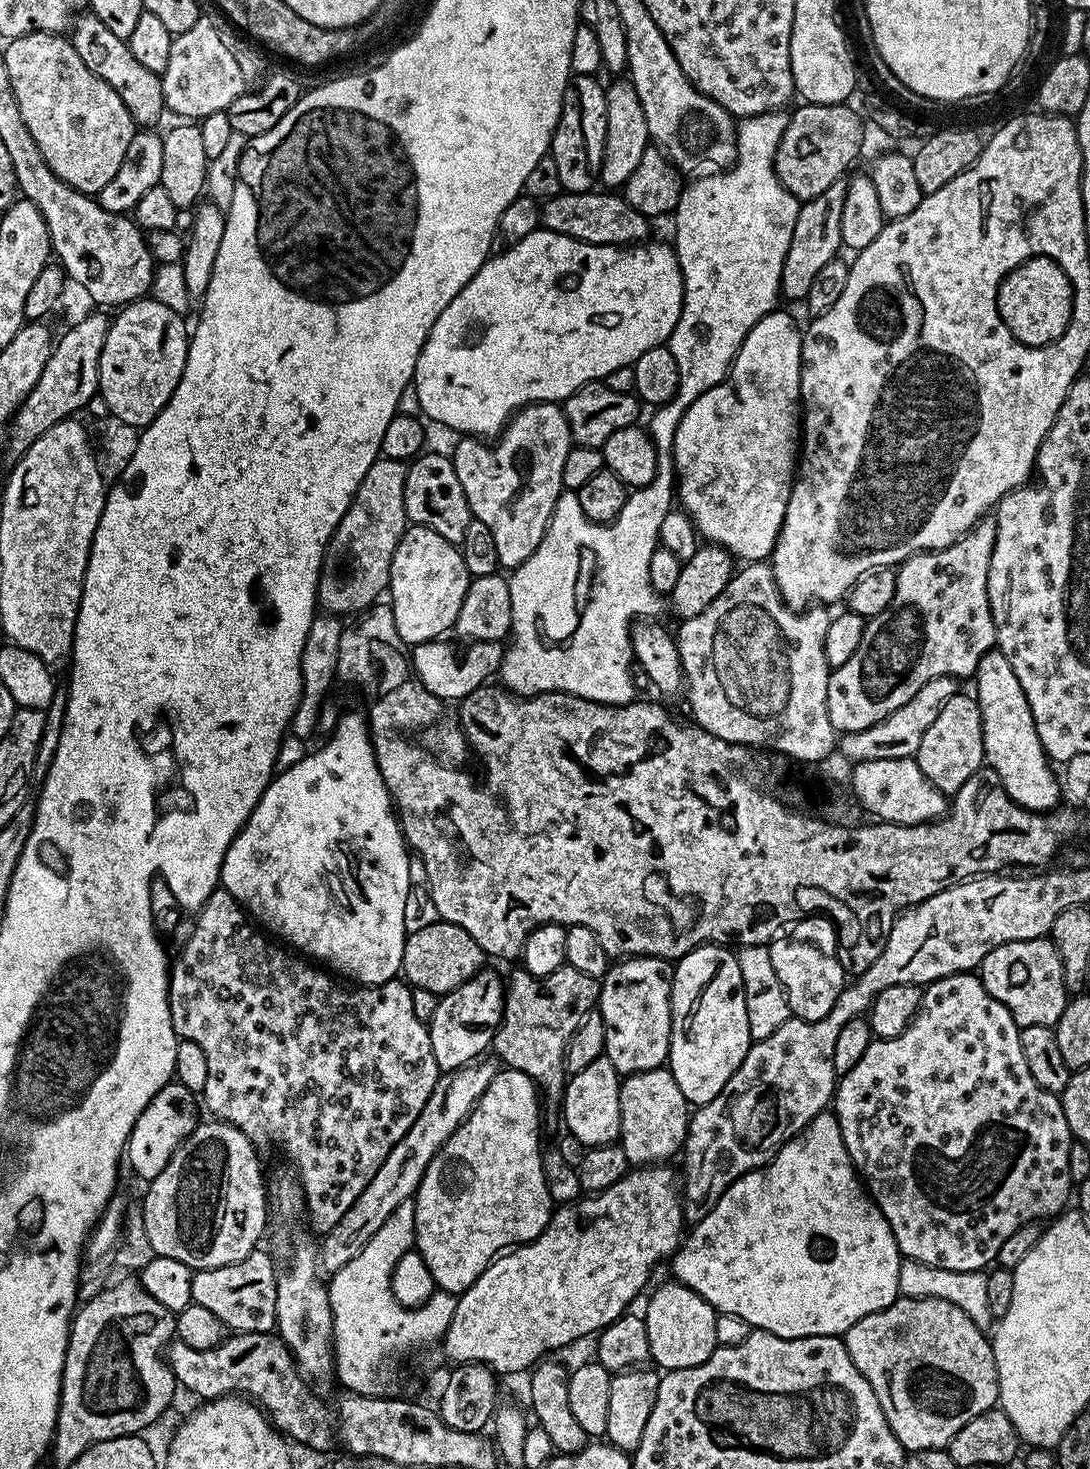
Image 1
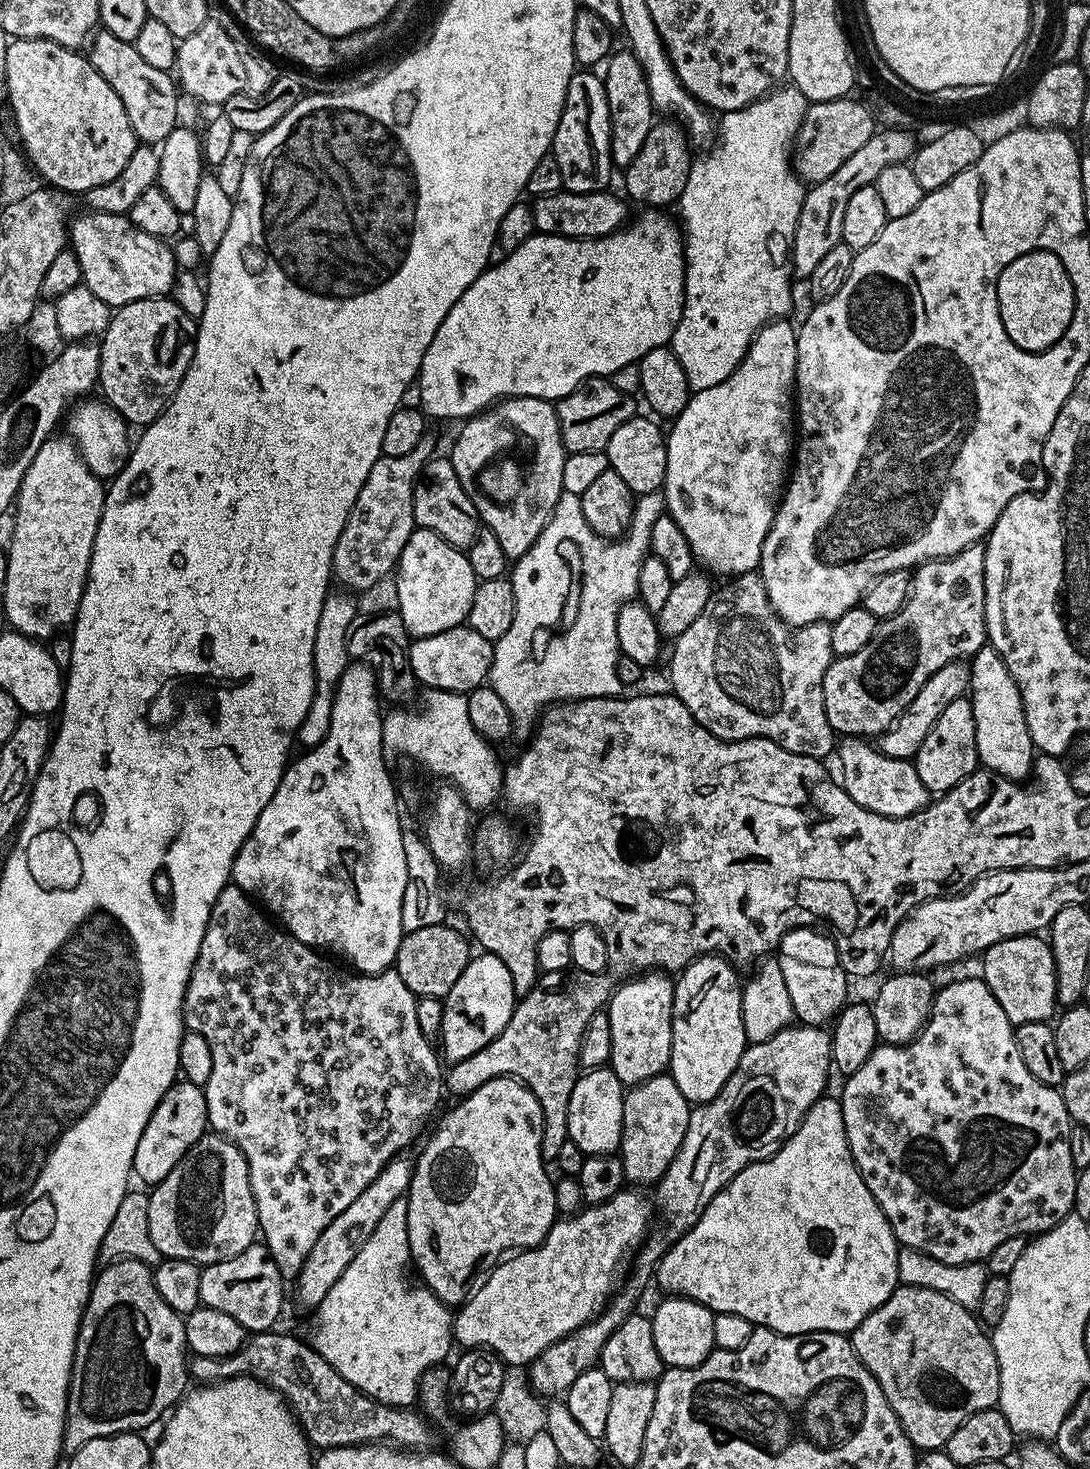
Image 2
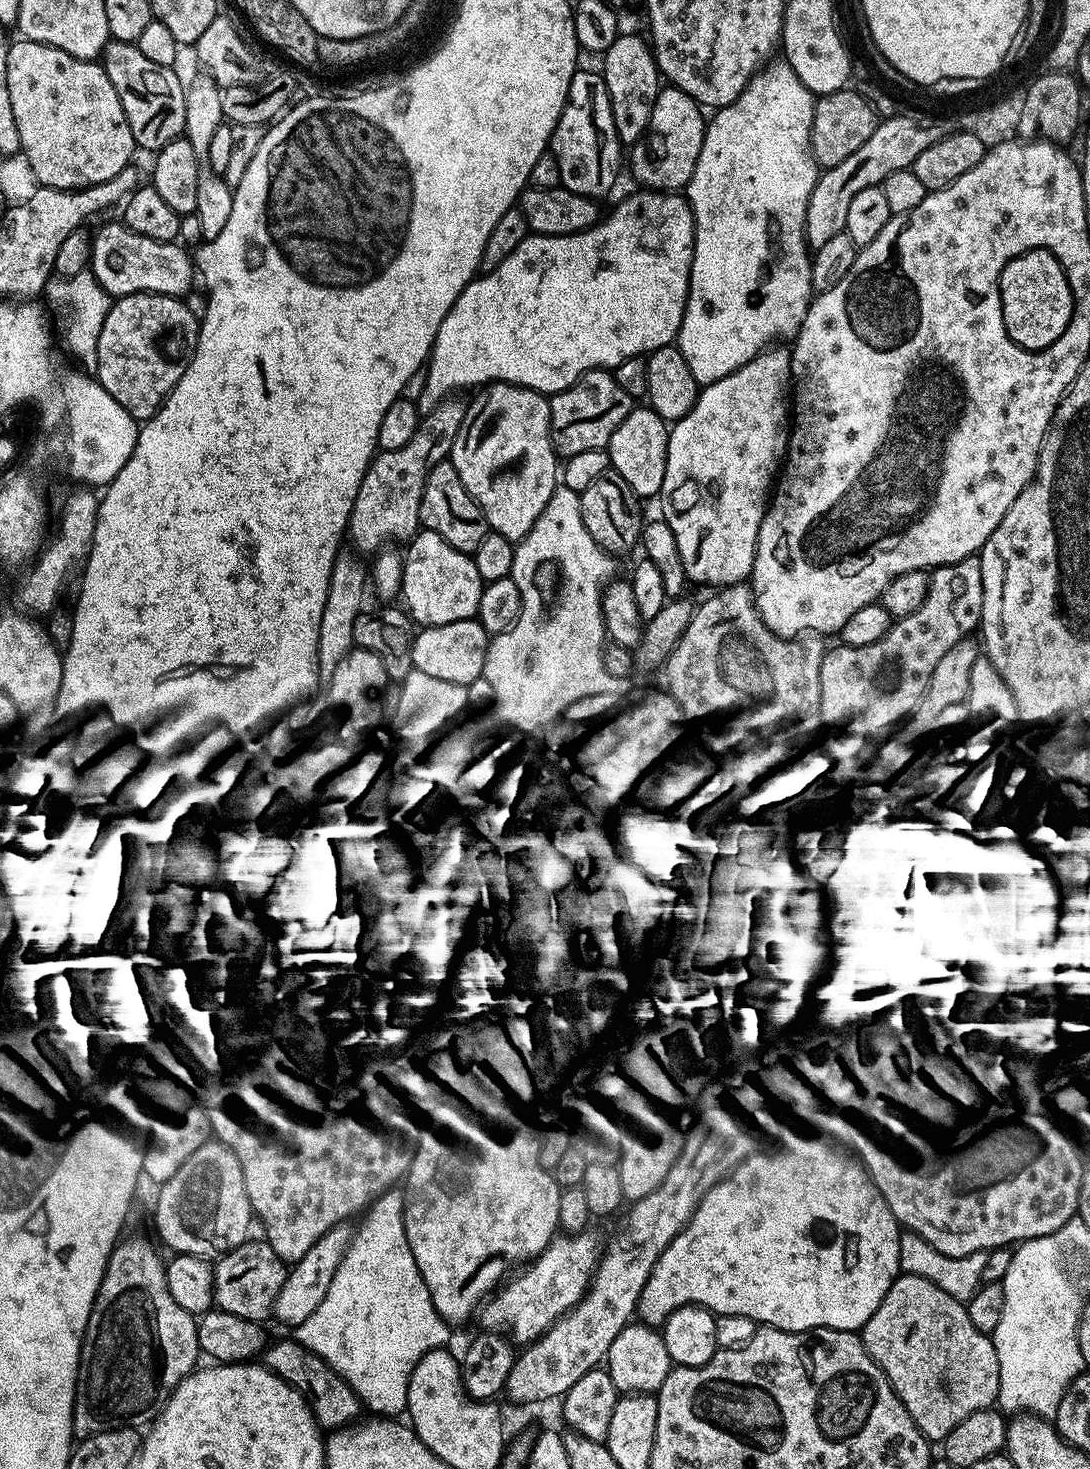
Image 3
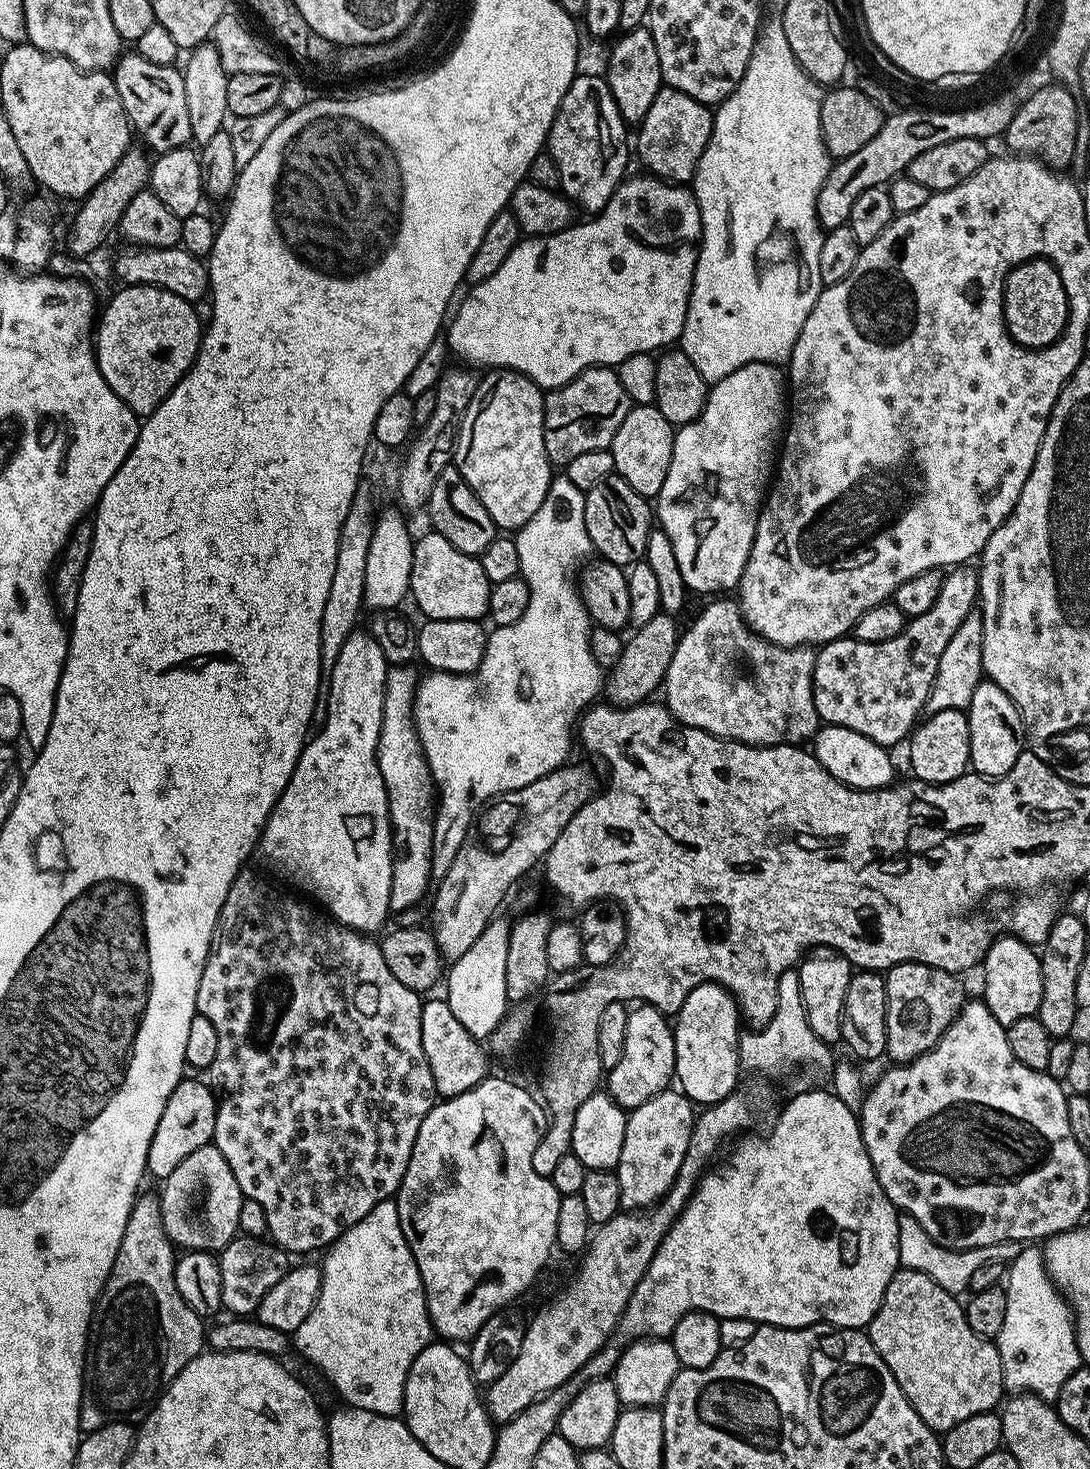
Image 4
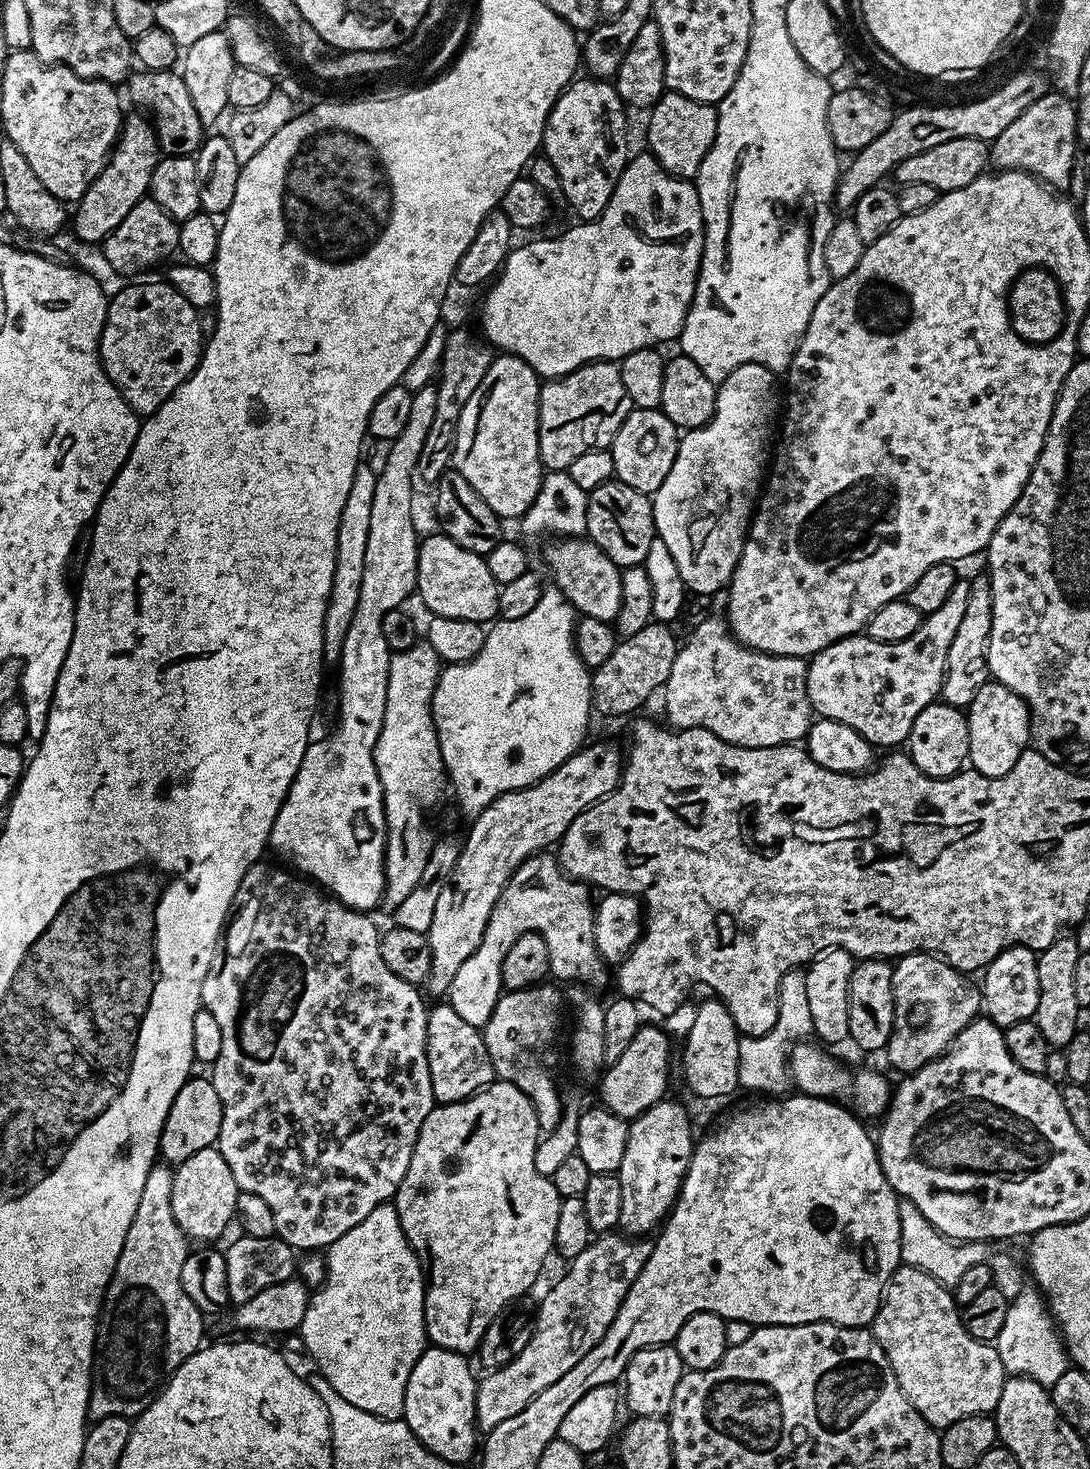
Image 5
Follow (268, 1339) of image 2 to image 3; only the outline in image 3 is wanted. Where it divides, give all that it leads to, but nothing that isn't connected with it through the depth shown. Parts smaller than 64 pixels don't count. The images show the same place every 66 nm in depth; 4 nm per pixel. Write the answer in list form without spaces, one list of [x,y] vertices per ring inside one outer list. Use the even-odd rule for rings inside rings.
[[[294,1338],[276,1341],[273,1339],[262,1353],[262,1363],[274,1374],[281,1376],[291,1388],[297,1388],[304,1395],[321,1429],[347,1428],[359,1417],[356,1415],[362,1412],[360,1399],[356,1397],[352,1387],[321,1356],[314,1354]]]

